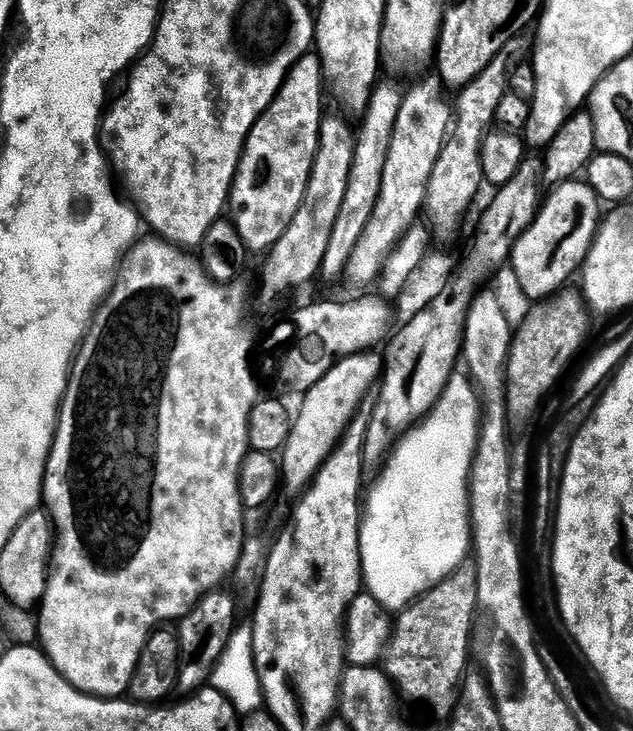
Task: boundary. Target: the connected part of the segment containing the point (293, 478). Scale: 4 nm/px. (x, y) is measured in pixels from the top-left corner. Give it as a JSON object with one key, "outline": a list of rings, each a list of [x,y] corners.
{"outline":[[[379,351],[359,352],[339,360],[316,385],[303,393],[300,413],[295,413],[290,438],[282,453],[282,488],[294,498],[308,491],[320,468],[331,458],[344,431],[350,426],[364,399],[373,391],[382,376],[382,356]]]}

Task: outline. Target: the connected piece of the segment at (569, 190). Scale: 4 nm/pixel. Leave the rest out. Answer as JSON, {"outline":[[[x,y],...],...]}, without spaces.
{"outline":[[[576,178],[555,185],[549,192],[552,193],[549,196],[547,193],[531,226],[516,237],[510,257],[510,268],[516,271],[516,280],[520,283],[521,290],[532,302],[543,301],[561,291],[567,285],[564,283],[575,272],[577,275],[581,271],[598,231],[595,223],[584,224],[584,219],[588,212],[596,212],[602,208],[602,201],[596,191],[587,182]]]}

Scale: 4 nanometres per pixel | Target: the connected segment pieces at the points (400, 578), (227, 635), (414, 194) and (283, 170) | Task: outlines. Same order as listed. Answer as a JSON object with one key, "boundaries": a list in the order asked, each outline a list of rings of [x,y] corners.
{"boundaries":[[[[453,374],[439,402],[419,424],[404,434],[388,458],[382,472],[384,477],[372,501],[366,504],[366,515],[360,525],[362,580],[367,595],[375,597],[385,609],[407,608],[435,584],[441,584],[469,555],[472,544],[470,477],[481,429],[482,400],[477,389],[467,375]]],[[[224,590],[212,592],[196,605],[193,612],[179,621],[180,676],[176,680],[176,686],[181,693],[184,691],[184,694],[195,694],[211,681],[212,672],[238,627],[236,621],[238,604],[229,593],[228,596]]],[[[435,75],[427,76],[401,99],[374,214],[370,214],[370,222],[366,222],[366,228],[362,230],[362,236],[358,238],[358,244],[344,266],[343,275],[352,284],[375,285],[379,281],[385,262],[421,215],[430,174],[434,174],[434,162],[438,162],[438,154],[442,154],[444,143],[448,141],[454,112],[441,96],[444,92],[439,79]]],[[[315,54],[303,56],[302,59],[294,62],[278,94],[272,99],[268,109],[254,122],[246,138],[240,155],[240,165],[236,171],[236,180],[232,183],[230,210],[236,214],[234,223],[249,253],[256,254],[263,248],[265,251],[277,244],[282,234],[286,234],[290,222],[294,222],[294,214],[298,214],[298,206],[302,206],[302,198],[310,182],[314,158],[318,154],[320,122],[326,116],[324,96],[326,100],[324,68],[320,65],[319,56]]]]}

